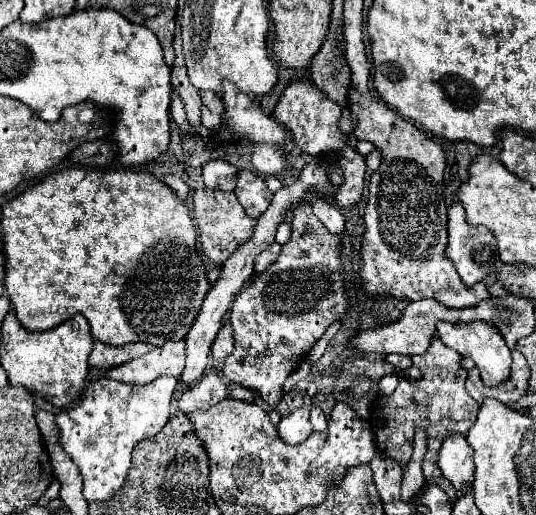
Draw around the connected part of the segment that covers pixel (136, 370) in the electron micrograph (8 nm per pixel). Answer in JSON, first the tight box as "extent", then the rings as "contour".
{"extent":[106,341,184,385],"contour":[[[166,341],[162,347],[152,349],[148,355],[122,363],[110,371],[106,371],[106,377],[132,383],[132,385],[148,385],[148,381],[154,381],[162,375],[180,377],[184,371],[184,341]]]}

